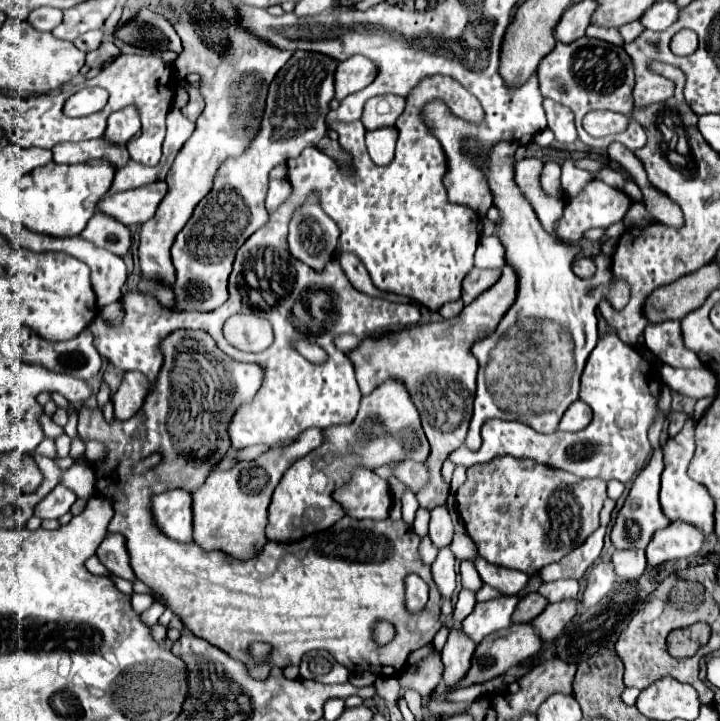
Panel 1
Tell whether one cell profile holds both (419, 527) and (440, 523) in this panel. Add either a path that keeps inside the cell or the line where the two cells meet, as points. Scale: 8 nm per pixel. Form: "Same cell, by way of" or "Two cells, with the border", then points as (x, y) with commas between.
Two cells, with the border (428, 536), (429, 522), (431, 519), (430, 509)

